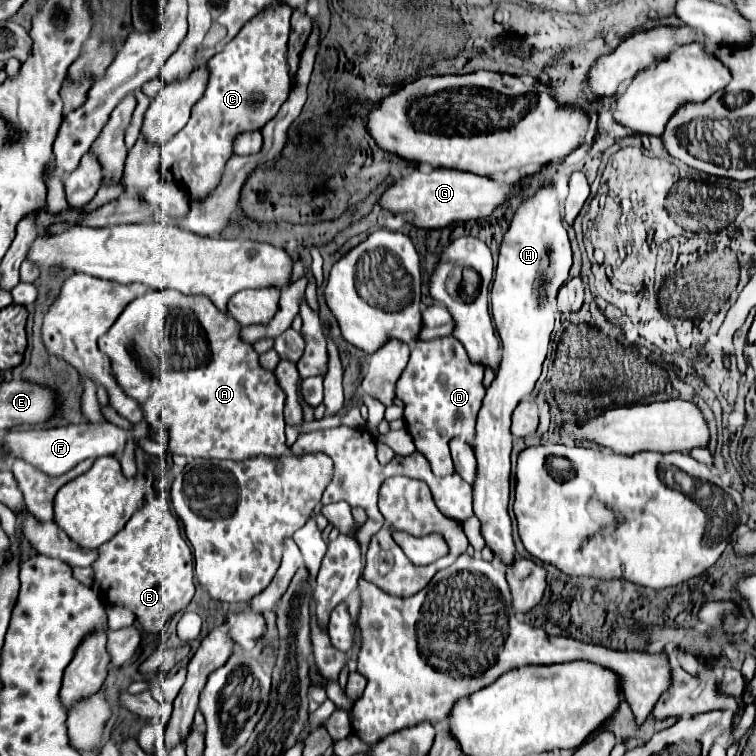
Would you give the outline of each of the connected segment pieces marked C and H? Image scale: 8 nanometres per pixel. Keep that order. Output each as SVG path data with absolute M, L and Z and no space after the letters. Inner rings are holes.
M286 4L270 6L266 12L260 12L238 32L238 38L228 42L222 52L214 54L208 60L208 82L202 98L192 106L190 122L162 148L162 168L168 172L170 180L182 184L190 194L190 200L204 200L220 184L224 164L234 156L234 140L242 132L262 130L288 100L290 94L290 76L286 62L286 46L290 34L290 14L292 10Z
M544 184L534 194L526 196L504 234L500 244L498 264L490 290L492 318L502 342L502 360L498 374L486 390L482 408L478 412L474 454L478 458L478 482L474 482L474 514L482 522L482 534L490 544L494 556L500 562L510 562L516 556L512 542L512 526L508 516L508 494L510 494L510 414L518 402L534 390L536 380L542 372L542 362L548 354L554 330L554 302L560 286L568 280L572 266L572 250L566 228L562 226L558 194L554 184ZM546 274L548 296L540 298L538 282Z

